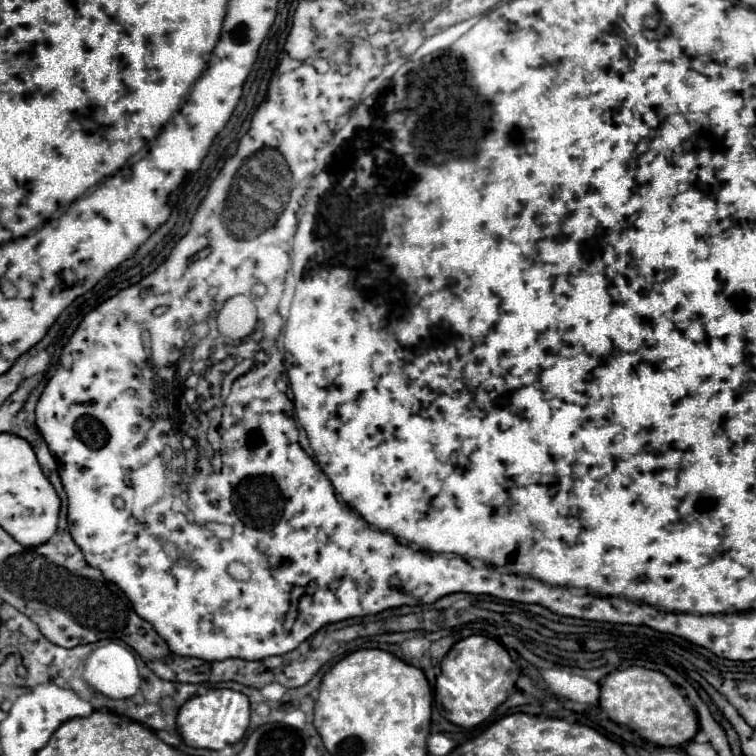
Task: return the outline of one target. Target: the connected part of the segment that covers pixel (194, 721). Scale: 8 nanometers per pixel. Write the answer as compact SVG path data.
M211 689L203 695L191 697L177 715L177 731L189 747L223 749L241 741L249 727L249 699L233 689Z

